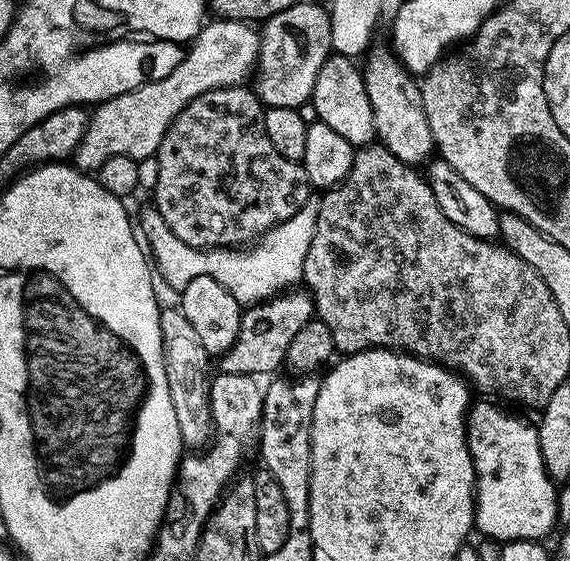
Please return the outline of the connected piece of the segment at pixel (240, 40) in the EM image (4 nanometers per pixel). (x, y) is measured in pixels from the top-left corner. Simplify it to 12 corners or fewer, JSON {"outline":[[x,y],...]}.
{"outline":[[210,20],[175,71],[100,102],[75,154],[152,158],[199,95],[245,85],[261,38]]}

